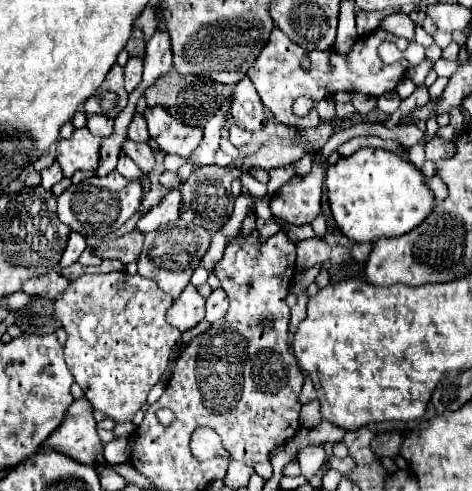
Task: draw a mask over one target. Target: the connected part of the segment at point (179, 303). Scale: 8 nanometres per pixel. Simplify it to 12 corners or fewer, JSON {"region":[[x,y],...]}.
{"region":[[188,284],[166,310],[180,332],[204,320],[204,298]]}

